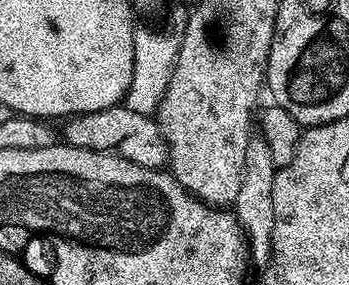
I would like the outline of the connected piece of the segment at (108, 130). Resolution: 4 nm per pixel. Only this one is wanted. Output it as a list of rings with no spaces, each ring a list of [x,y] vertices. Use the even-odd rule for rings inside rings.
[[[115,106],[71,116],[63,124],[66,125],[62,132],[60,128],[61,139],[74,148],[116,153],[120,158],[128,158],[128,162],[136,162],[136,166],[160,169],[167,167],[166,140],[162,137],[162,131],[158,129],[158,121],[154,116],[136,114],[136,110]]]

